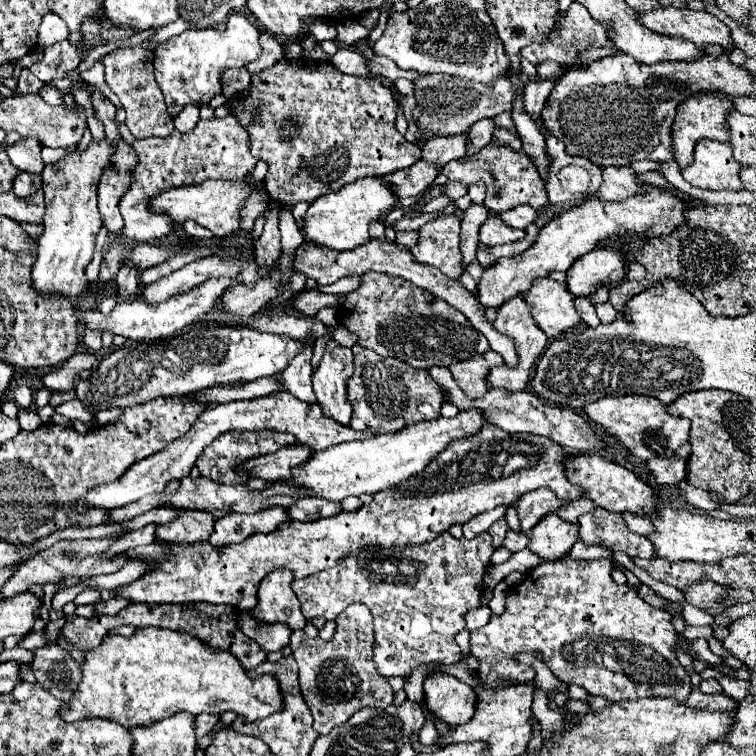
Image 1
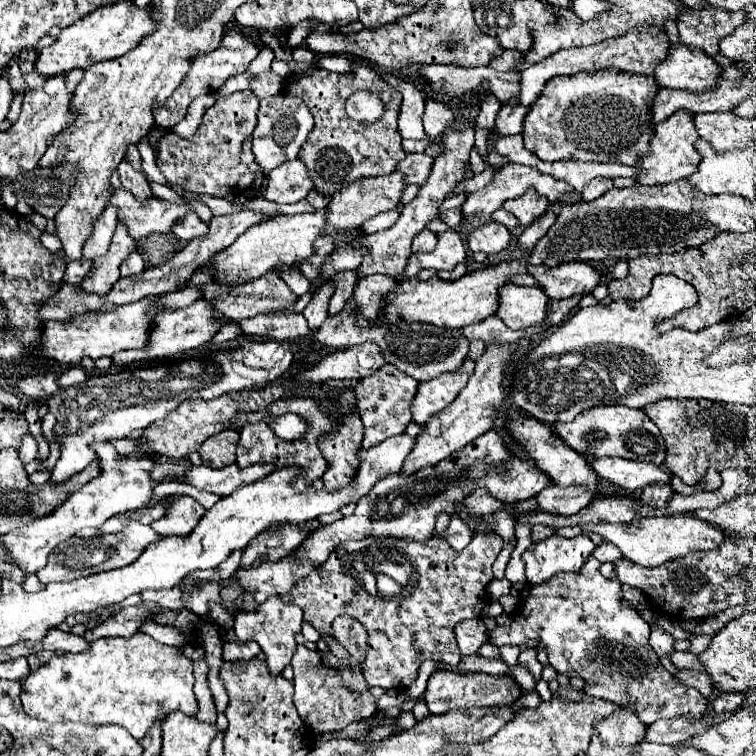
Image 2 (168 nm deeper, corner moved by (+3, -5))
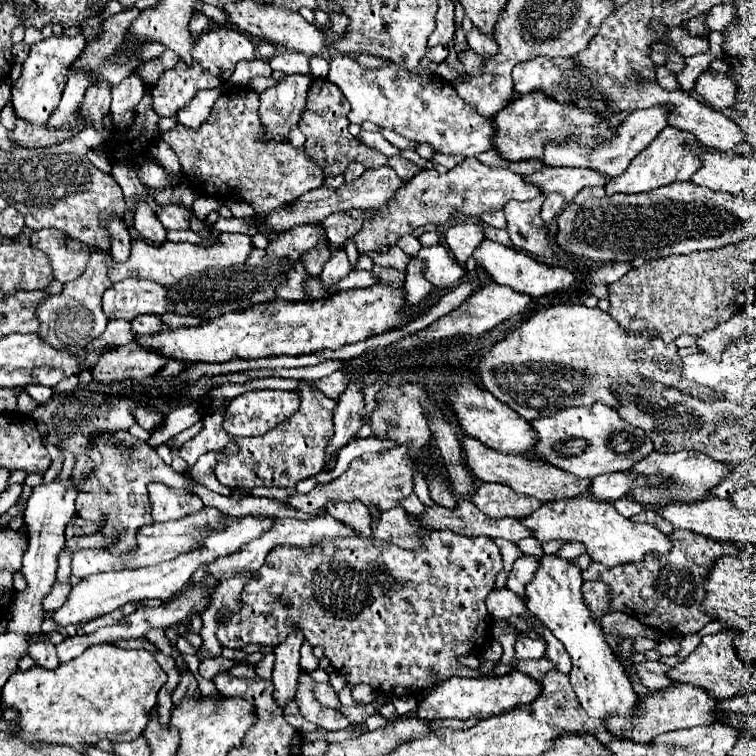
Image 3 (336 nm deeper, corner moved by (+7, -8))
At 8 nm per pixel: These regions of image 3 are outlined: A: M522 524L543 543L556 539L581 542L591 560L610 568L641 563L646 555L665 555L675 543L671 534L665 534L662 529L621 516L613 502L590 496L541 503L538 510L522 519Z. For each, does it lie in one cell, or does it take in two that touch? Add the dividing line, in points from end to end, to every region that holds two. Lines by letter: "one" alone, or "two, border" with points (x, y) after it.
A: one

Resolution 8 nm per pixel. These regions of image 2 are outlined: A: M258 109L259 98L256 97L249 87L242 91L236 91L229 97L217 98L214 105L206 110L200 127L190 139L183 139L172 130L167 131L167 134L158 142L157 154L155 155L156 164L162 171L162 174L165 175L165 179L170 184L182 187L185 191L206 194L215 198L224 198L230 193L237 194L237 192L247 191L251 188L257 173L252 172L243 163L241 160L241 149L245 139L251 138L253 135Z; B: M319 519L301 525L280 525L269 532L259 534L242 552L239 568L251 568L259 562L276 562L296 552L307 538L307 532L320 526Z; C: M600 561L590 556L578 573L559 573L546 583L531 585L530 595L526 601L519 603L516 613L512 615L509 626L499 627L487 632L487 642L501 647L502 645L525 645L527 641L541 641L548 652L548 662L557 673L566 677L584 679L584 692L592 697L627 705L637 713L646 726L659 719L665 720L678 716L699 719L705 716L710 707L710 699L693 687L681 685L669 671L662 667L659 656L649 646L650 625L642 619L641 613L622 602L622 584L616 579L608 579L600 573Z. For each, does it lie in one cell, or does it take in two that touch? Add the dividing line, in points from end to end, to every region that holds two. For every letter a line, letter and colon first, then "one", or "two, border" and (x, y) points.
A: one
B: one
C: one

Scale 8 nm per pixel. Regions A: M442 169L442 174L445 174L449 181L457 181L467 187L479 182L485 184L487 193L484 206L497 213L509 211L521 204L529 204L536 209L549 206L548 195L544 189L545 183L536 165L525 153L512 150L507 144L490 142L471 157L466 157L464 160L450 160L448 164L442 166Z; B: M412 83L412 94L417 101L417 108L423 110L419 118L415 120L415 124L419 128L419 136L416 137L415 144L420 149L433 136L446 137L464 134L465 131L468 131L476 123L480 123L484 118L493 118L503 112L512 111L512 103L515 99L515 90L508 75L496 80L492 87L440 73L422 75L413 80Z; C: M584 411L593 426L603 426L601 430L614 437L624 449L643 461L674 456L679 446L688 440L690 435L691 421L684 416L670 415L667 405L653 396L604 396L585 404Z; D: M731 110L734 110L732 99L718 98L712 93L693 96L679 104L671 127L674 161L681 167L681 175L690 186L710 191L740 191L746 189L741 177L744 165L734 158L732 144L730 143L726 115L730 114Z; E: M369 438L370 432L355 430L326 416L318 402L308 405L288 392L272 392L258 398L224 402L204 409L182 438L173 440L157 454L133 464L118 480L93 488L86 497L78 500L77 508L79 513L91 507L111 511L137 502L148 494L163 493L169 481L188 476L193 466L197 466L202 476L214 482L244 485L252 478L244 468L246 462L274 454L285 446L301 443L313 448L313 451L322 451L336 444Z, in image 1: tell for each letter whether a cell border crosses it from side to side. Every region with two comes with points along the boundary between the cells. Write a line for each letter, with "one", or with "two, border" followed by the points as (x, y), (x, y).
A: one
B: one
C: one
D: two, border (729, 141), (702, 137), (694, 146), (692, 161), (682, 169)
E: two, border (298, 442), (286, 431), (224, 431), (196, 458), (196, 465)

